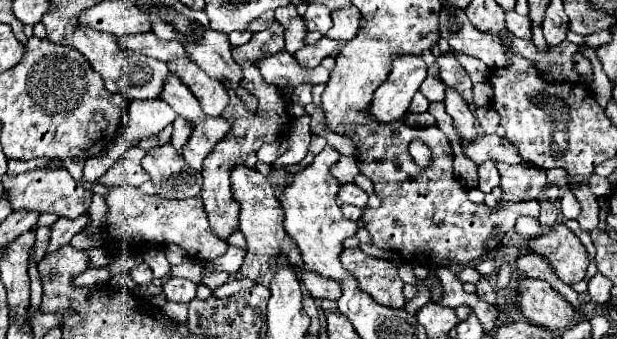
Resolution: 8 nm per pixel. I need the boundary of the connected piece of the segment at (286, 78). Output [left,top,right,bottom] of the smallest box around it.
[255,51,329,87]

